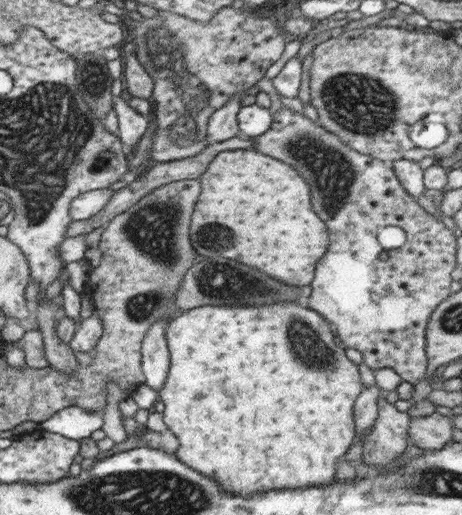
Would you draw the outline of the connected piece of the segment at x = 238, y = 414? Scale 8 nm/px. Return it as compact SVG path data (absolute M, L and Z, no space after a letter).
M277 302L265 306L217 306L209 303L199 306L171 318L166 330L166 341L170 352L170 367L163 389L159 391L163 420L167 428L177 437L179 447L175 455L191 467L211 479L215 478L225 490L235 494L251 494L269 488L291 488L291 486L309 486L309 484L329 484L337 473L337 459L349 452L353 438L357 436L354 417L355 399L364 388L359 367L345 355L345 350L334 340L329 321L317 311L309 309L300 302Z

